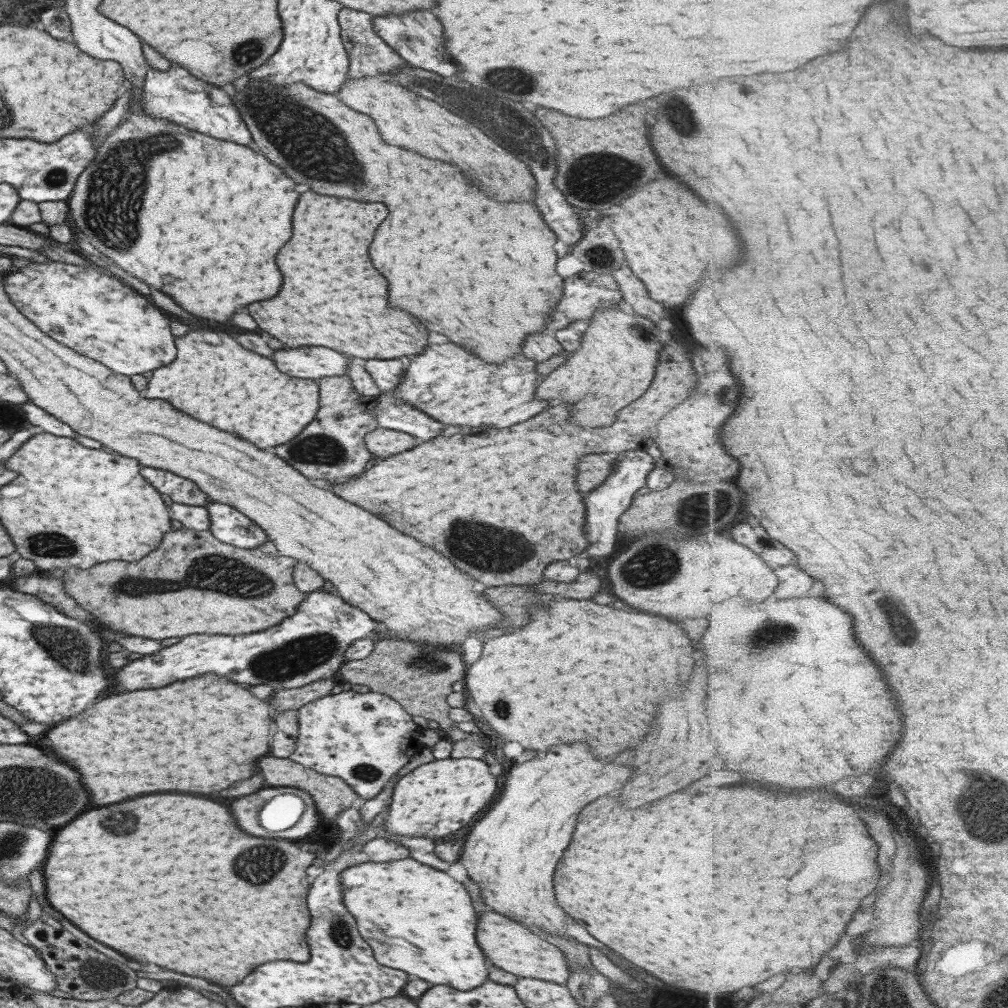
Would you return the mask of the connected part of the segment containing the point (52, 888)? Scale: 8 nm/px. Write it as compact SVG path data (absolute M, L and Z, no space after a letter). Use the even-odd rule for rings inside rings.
M149 794L107 808L89 810L57 830L43 864L45 898L63 918L89 938L125 954L127 958L151 962L179 974L205 978L219 986L233 986L259 964L273 960L307 962L310 959L303 938L309 926L309 914L305 908L309 882L305 868L311 860L313 854L301 852L291 842L255 840L247 836L235 826L229 810L217 802L181 794ZM137 806L159 806L159 820L153 826L151 842L151 830L135 830L129 836L115 836L101 826L111 814L125 812L127 808L135 810Z

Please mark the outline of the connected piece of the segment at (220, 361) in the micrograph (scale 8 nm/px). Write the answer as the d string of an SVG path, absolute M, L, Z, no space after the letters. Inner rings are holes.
M189 332L185 336L175 338L177 356L171 364L157 368L151 372L145 390L138 391L141 398L167 400L175 410L185 412L187 416L211 424L213 428L221 428L223 432L235 434L257 448L279 446L295 438L305 424L309 424L318 409L318 384L311 379L299 380L283 376L269 358L257 356L235 344L227 334L211 334L211 332Z

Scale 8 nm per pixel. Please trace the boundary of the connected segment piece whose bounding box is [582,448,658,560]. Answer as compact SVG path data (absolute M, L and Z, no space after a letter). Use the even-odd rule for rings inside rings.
M643 448L619 454L614 462L614 470L611 470L605 477L603 484L593 488L585 496L585 500L583 500L583 504L585 504L585 526L583 526L583 530L588 545L583 550L582 555L595 560L595 558L609 556L613 552L615 534L619 530L619 515L629 506L633 494L644 486L647 473L658 463L649 454L641 452L641 450Z

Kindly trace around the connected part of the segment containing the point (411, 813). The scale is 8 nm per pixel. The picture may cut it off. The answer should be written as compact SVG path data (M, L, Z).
M467 757L434 759L429 764L417 766L395 784L389 818L383 815L383 829L391 828L393 834L401 836L425 838L439 838L459 830L483 812L497 790L495 776L489 774L487 767L481 759Z

